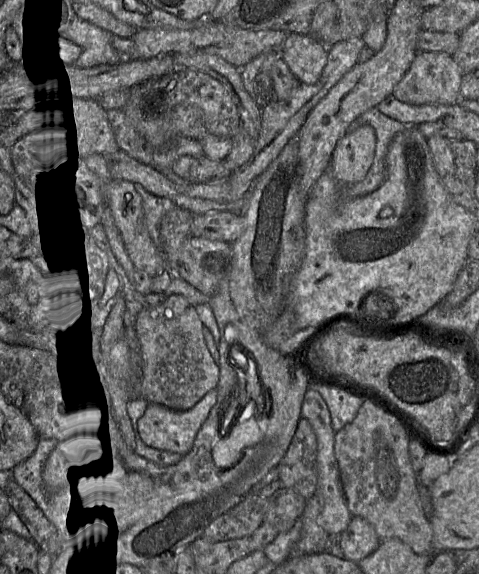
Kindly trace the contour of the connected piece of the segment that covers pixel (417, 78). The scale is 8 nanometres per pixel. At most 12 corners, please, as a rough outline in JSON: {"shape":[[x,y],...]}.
{"shape":[[417,52],[393,89],[412,105],[460,101],[462,72],[444,52]]}

